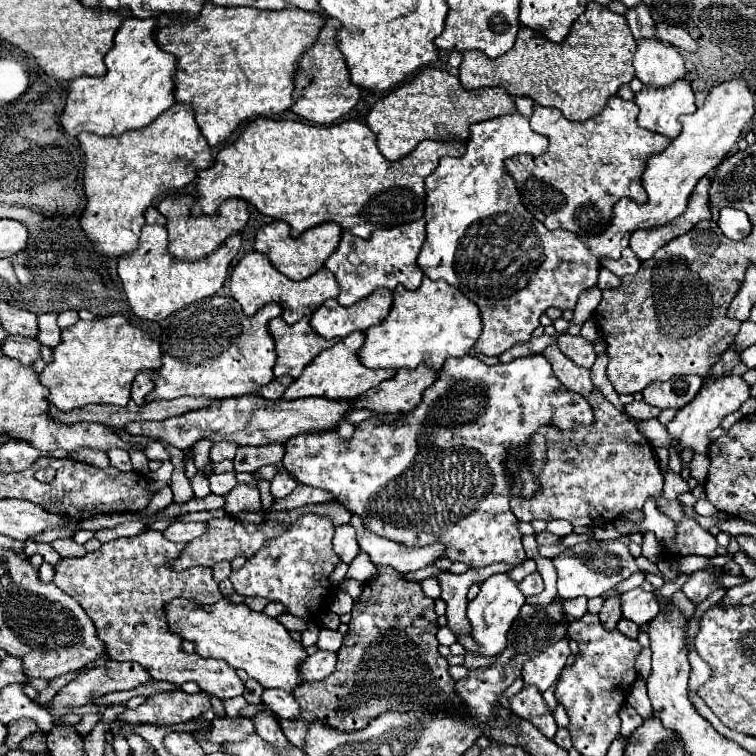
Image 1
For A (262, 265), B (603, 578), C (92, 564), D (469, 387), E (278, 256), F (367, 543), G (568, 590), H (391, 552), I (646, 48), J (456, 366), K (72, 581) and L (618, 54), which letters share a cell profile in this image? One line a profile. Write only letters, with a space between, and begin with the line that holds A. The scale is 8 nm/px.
A
B G
C K
D J
E
F H
I
L

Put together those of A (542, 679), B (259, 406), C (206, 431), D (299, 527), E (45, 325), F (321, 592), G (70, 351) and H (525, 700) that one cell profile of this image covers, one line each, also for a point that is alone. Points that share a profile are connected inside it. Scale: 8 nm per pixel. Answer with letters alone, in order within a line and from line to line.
A
B C
D F
E
G
H

